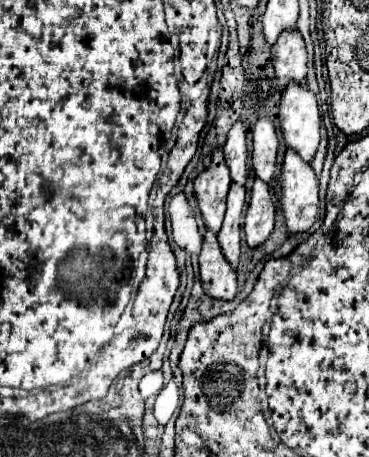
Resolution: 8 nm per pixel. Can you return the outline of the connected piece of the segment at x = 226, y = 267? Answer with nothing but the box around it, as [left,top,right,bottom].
[200,232,238,300]

